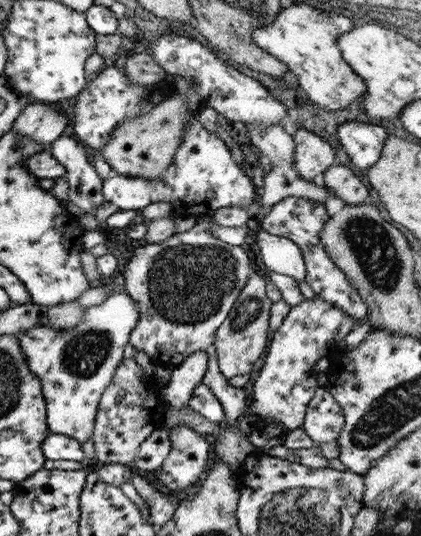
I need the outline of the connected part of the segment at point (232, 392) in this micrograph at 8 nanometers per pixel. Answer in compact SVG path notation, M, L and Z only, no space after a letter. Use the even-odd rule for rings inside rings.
M210 214L200 215L196 218L191 229L175 233L158 243L147 243L133 250L128 265L122 269L124 278L124 292L130 296L139 311L137 326L129 333L128 343L135 351L145 353L154 365L173 370L185 358L195 352L205 353L206 367L200 383L209 388L209 391L219 401L223 411L223 424L233 426L247 413L248 394L246 388L233 388L227 384L227 379L219 373L217 354L212 346L212 339L221 322L225 321L227 314L241 292L242 286L247 282L251 268L249 267L249 252L246 247L233 246L211 235L209 231Z

